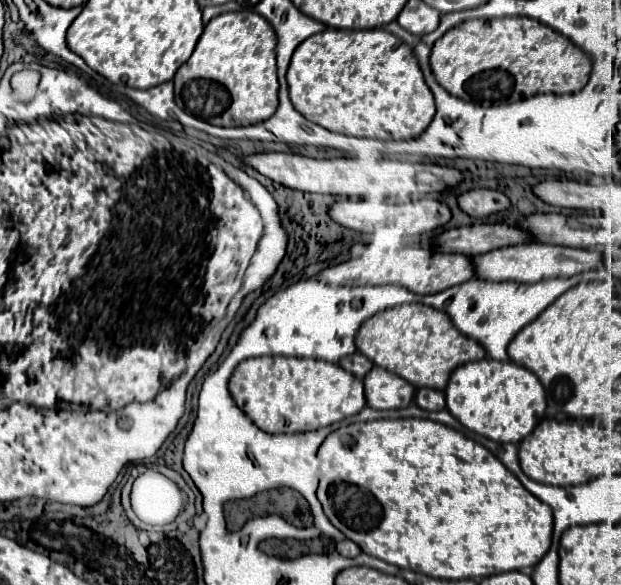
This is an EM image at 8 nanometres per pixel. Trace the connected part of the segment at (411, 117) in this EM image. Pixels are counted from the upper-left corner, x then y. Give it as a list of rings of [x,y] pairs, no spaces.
[[[325,29],[319,35],[311,35],[303,47],[295,49],[287,69],[287,83],[291,103],[305,119],[343,135],[373,139],[413,139],[427,129],[435,115],[433,93],[423,81],[423,73],[413,55],[413,49],[383,29]]]

